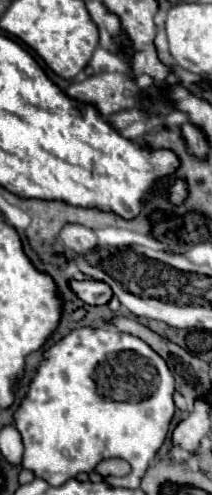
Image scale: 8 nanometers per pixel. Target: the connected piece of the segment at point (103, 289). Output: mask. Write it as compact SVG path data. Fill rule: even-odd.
M69 281L71 291L87 305L105 305L111 299L111 287L101 281Z

